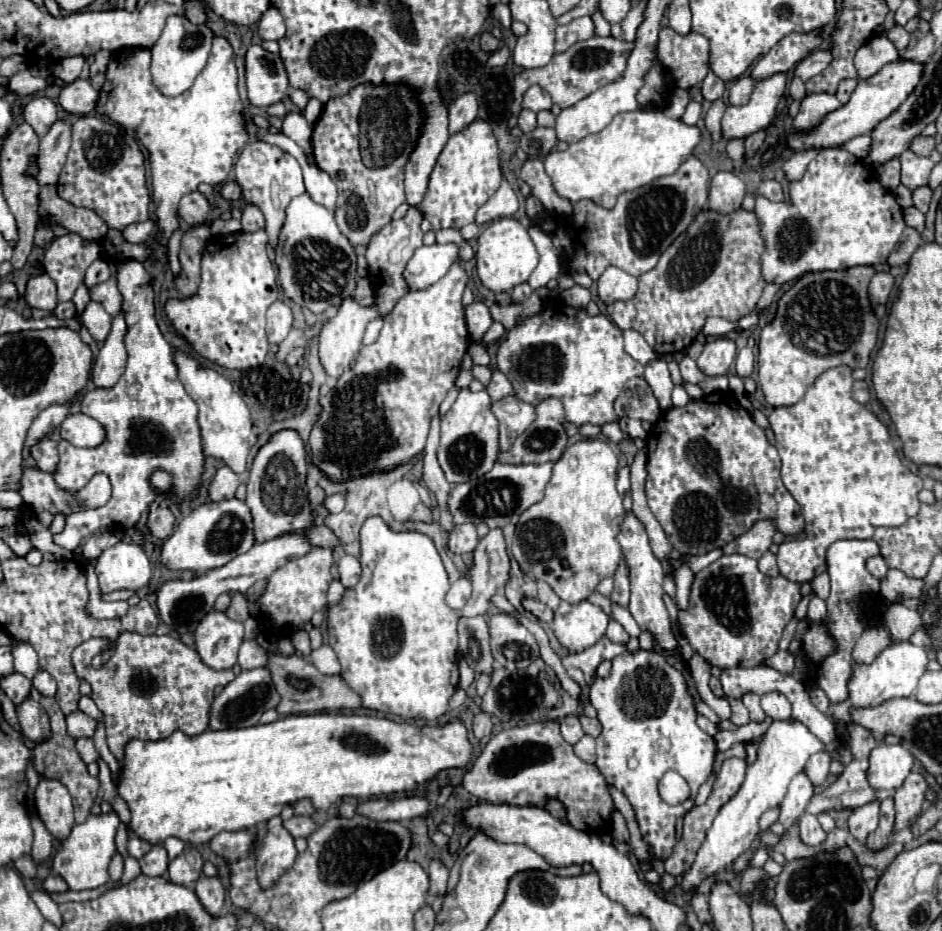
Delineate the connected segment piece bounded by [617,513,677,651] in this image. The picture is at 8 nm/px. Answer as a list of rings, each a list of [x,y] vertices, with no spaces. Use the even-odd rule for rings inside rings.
[[[633,513],[625,515],[623,529],[617,535],[617,539],[619,539],[619,545],[621,545],[623,555],[627,559],[629,573],[631,573],[631,603],[629,603],[629,611],[631,611],[633,619],[639,623],[641,629],[649,629],[663,649],[673,651],[675,645],[677,645],[677,639],[675,639],[675,633],[673,633],[673,627],[671,627],[669,613],[667,613],[665,603],[661,599],[663,597],[665,571],[663,571],[663,565],[659,563],[659,559],[655,559],[655,555],[653,555],[653,551],[649,547],[647,533],[645,533],[643,525],[637,521],[637,517]]]

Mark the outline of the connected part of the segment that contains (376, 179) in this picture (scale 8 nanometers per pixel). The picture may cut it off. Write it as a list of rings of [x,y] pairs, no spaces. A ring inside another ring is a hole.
[[[363,83],[359,87],[353,87],[347,95],[331,97],[323,105],[321,119],[315,121],[313,125],[313,135],[311,135],[313,155],[317,167],[323,169],[327,175],[331,175],[337,183],[339,199],[337,199],[335,219],[343,235],[353,245],[367,245],[369,239],[391,221],[393,211],[405,203],[405,165],[407,159],[411,157],[411,151],[415,149],[415,143],[419,141],[423,125],[425,125],[423,103],[419,101],[417,91],[405,83],[379,83],[379,85]],[[339,171],[345,173],[343,181],[337,179]]]

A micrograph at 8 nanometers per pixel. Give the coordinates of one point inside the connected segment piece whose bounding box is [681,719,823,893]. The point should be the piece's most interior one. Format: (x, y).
(784, 749)

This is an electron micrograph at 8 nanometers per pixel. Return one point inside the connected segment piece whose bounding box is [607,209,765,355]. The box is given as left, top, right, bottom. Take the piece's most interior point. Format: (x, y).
(712, 270)

